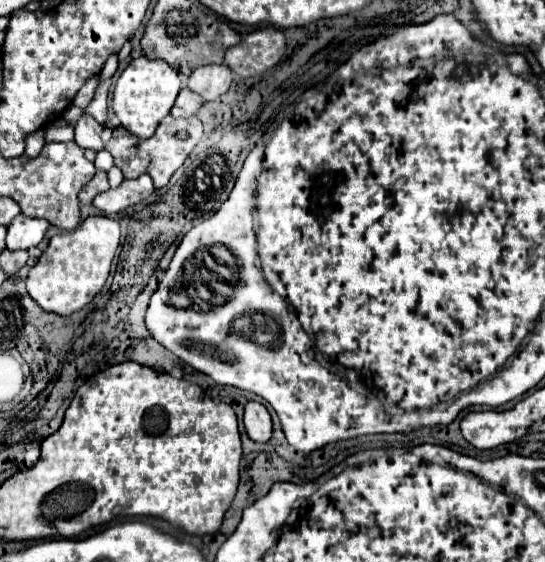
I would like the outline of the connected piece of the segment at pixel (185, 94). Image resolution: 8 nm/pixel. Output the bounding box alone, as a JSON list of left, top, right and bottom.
[172,88,204,118]

